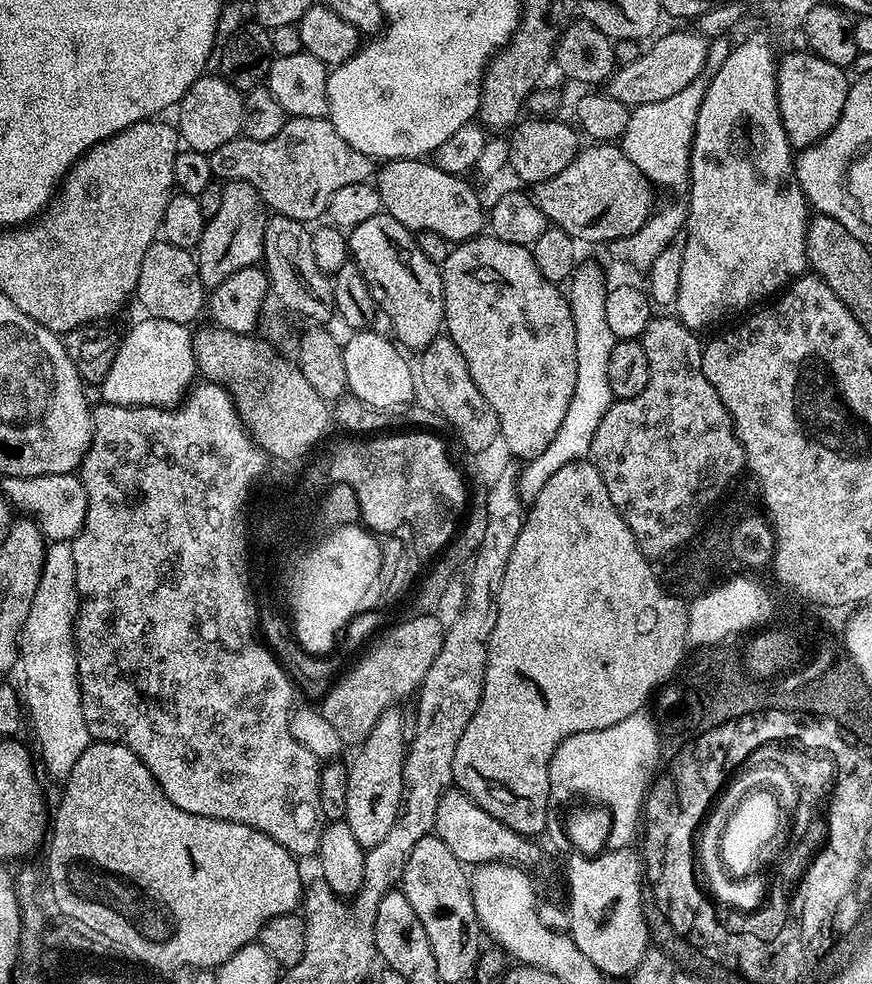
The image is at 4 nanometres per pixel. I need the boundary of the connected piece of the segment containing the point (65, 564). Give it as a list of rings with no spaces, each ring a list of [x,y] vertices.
[[[58,540],[49,543],[44,550],[44,565],[38,578],[38,588],[34,590],[34,602],[30,602],[30,614],[26,614],[26,622],[20,630],[18,641],[18,664],[24,667],[24,688],[22,700],[26,705],[26,716],[32,720],[32,728],[36,731],[36,740],[40,743],[40,756],[44,759],[44,768],[60,782],[67,780],[74,770],[74,762],[82,758],[88,745],[93,743],[90,730],[86,726],[86,718],[80,705],[80,683],[78,682],[78,662],[76,661],[76,618],[80,611],[80,595],[76,589],[76,563],[71,543]]]

